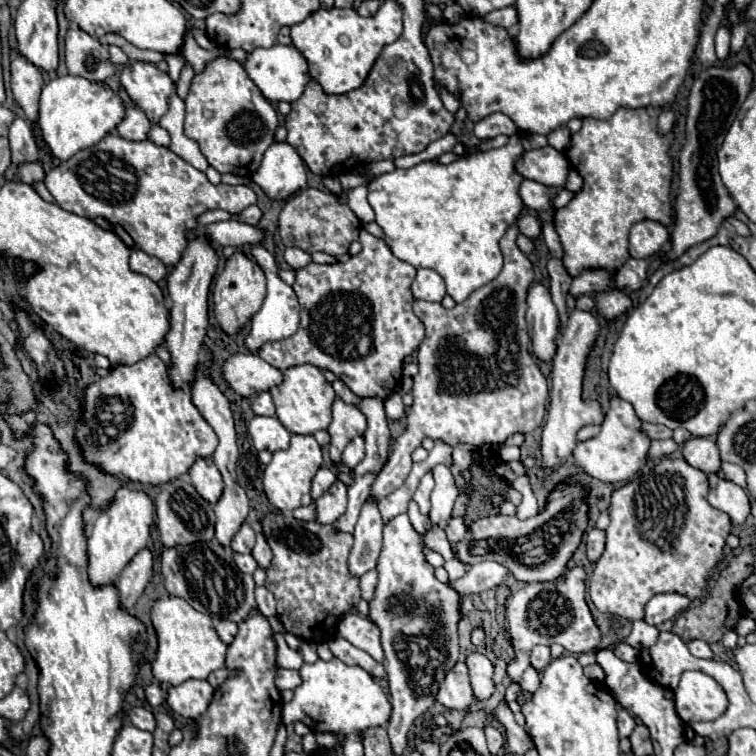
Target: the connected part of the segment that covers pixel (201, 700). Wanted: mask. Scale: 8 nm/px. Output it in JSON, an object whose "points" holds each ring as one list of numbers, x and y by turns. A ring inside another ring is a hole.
{"points":[[188,679,182,685,168,689,166,703,174,713,186,719,198,719,202,713,206,713,212,695,214,695,214,687,208,681]]}

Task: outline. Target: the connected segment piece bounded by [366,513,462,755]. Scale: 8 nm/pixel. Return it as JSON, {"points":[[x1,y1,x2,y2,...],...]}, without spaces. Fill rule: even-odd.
{"points":[[400,513,398,517,390,519,384,525,382,535,384,535,382,553,380,553,378,565,376,565,378,585,376,585,374,597,368,603,370,607,368,607,366,619,370,619,380,629,380,639,382,639,382,647,384,647,384,655,386,655,384,667,388,673,390,703,392,703,388,733,390,733,394,753,400,755,404,751,404,747,408,745,410,725,434,705,440,683,444,681,446,673,458,661,458,655,460,655,458,623,460,623,460,615,462,615,462,603,460,603,458,593,454,593,454,589,448,583,440,583,434,577,434,567,428,565,422,555,422,535,414,531,406,513]]}

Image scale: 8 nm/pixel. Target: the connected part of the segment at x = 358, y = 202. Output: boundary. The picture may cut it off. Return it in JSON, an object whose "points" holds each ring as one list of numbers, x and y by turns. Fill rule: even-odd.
{"points":[[358,185,358,187,352,187,352,189,346,189,346,199,348,199,348,207,356,213,356,217,366,225,370,221,374,221,374,211,366,199,368,191,366,191,366,185]]}

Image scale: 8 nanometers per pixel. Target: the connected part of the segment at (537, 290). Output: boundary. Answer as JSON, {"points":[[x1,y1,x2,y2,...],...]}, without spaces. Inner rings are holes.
{"points":[[532,283,528,289,528,335,534,345,534,355,540,361,552,361,556,353,556,335,558,335,558,313,552,303,550,291,542,283]]}

